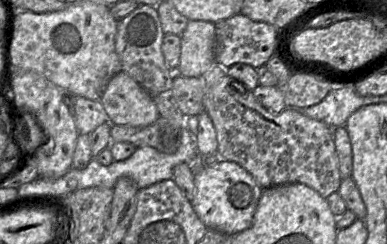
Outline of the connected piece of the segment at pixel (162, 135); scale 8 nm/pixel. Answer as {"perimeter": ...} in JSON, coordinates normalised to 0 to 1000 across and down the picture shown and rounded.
{"perimeter":[[[411,480],[377,520],[289,512],[287,590],[328,582],[349,602],[393,602],[426,631],[447,631],[465,598],[463,508],[444,508],[432,484]]]}

